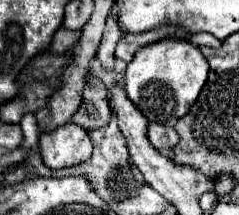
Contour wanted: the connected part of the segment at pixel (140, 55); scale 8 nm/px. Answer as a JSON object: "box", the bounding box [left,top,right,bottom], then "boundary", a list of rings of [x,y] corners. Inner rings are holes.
{"box":[125,39,209,125],"boundary":[[[163,39],[139,49],[125,71],[125,91],[127,97],[141,109],[151,123],[175,125],[177,119],[189,113],[191,105],[197,101],[209,73],[209,63],[189,41],[183,39]]]}

